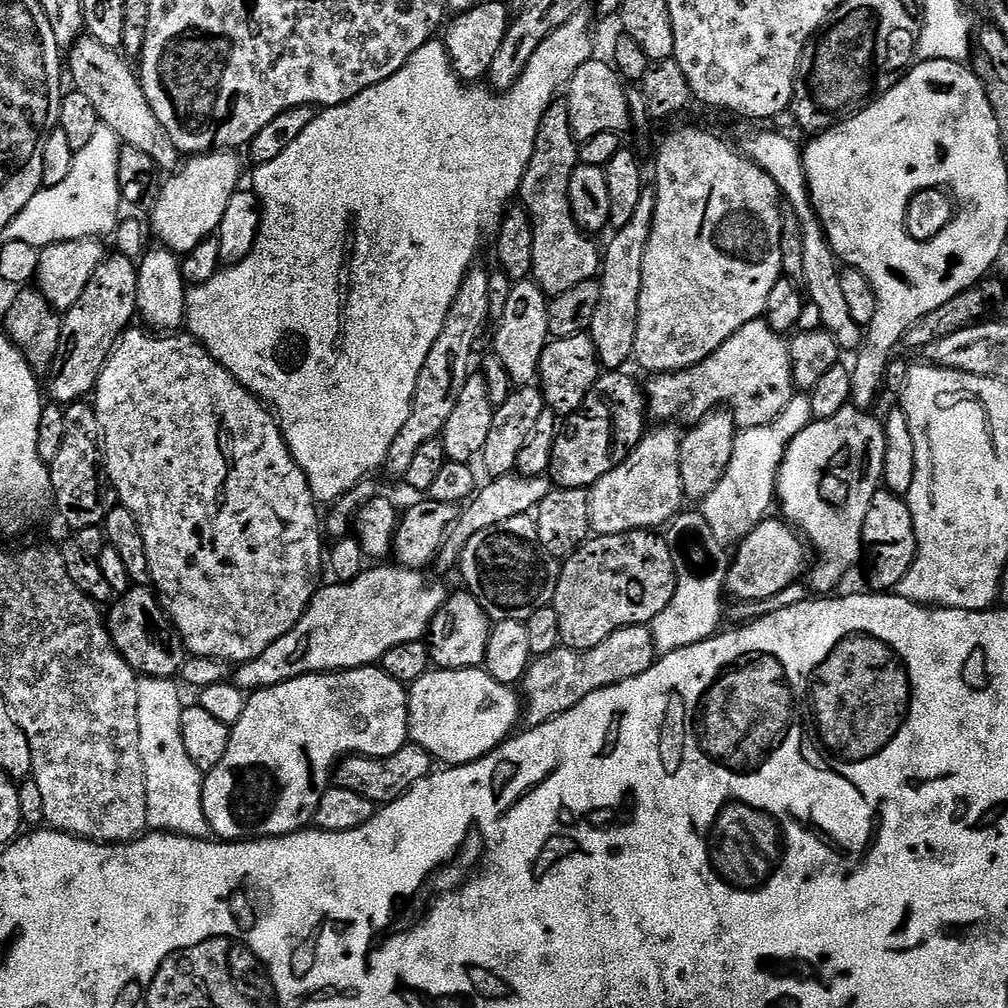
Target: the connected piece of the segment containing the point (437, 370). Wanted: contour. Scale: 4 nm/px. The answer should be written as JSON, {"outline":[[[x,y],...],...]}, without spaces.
{"outline":[[[478,294],[472,304],[457,302],[448,312],[448,320],[444,324],[442,334],[430,346],[430,354],[426,354],[425,365],[418,376],[416,393],[413,395],[412,412],[406,419],[402,430],[391,443],[388,456],[383,467],[396,478],[402,478],[410,467],[416,452],[422,447],[422,442],[435,440],[446,426],[446,418],[454,410],[454,402],[458,402],[458,394],[462,394],[462,386],[466,386],[466,378],[470,375],[468,363],[472,360],[472,347],[476,339],[484,332],[484,323],[489,322],[488,302],[484,294]]]}

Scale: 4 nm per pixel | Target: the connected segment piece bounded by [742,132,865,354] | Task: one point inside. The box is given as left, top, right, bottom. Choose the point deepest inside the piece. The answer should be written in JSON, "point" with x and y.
{"point":[781,158]}

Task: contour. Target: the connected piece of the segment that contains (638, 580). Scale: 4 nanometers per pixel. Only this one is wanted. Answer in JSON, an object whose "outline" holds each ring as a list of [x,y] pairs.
{"outline":[[[641,530],[618,533],[616,536],[597,535],[585,540],[563,561],[550,605],[558,614],[558,630],[563,647],[585,652],[618,630],[635,624],[651,625],[653,618],[666,610],[670,598],[674,598],[676,571],[667,539],[656,534],[652,530]]]}

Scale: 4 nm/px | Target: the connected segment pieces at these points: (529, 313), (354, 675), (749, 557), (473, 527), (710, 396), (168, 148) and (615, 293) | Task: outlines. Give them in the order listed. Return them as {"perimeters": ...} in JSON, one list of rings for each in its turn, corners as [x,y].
{"perimeters":[[[[531,279],[521,280],[513,283],[510,296],[507,299],[505,310],[496,324],[496,348],[494,355],[502,358],[502,366],[506,366],[506,374],[512,379],[513,385],[532,386],[537,383],[540,374],[540,363],[542,362],[542,350],[549,342],[548,334],[548,301],[543,290]]],[[[380,666],[317,672],[287,680],[278,686],[257,688],[248,696],[242,718],[231,725],[222,762],[204,777],[202,806],[208,827],[224,842],[289,836],[292,832],[307,829],[313,823],[318,802],[329,788],[341,758],[353,754],[393,756],[409,740],[408,688]]],[[[766,518],[758,526],[754,526],[754,530],[750,530],[750,534],[746,539],[741,540],[735,549],[734,555],[731,557],[728,565],[728,582],[726,592],[733,601],[747,602],[749,600],[769,600],[774,598],[774,594],[782,594],[782,590],[792,587],[801,579],[800,575],[805,575],[806,560],[804,564],[804,548],[806,552],[806,544],[802,539],[801,533],[793,528],[791,524],[783,519]]],[[[519,474],[498,476],[488,483],[492,484],[486,485],[485,488],[483,485],[472,497],[467,507],[461,511],[460,516],[456,519],[456,524],[448,532],[448,537],[445,538],[444,544],[436,556],[435,567],[455,569],[459,565],[460,555],[464,553],[466,542],[470,542],[470,538],[474,538],[474,534],[478,534],[478,530],[486,530],[489,526],[498,526],[498,522],[506,522],[506,518],[529,515],[533,510],[539,508],[541,502],[554,490],[554,485],[547,475],[536,477]]],[[[761,318],[754,322],[746,322],[738,334],[734,334],[712,356],[698,362],[693,368],[684,368],[681,372],[657,372],[647,377],[648,385],[642,391],[646,397],[646,412],[656,422],[675,422],[677,425],[691,426],[700,423],[706,416],[711,416],[721,406],[726,406],[732,414],[732,421],[737,429],[766,426],[774,422],[794,395],[792,383],[792,363],[788,340],[781,333],[774,331],[768,321]]],[[[91,34],[81,35],[66,52],[67,75],[69,72],[76,83],[73,85],[86,94],[86,98],[90,98],[94,110],[98,110],[101,125],[114,130],[124,144],[135,146],[137,150],[142,150],[142,154],[150,154],[157,169],[175,169],[181,163],[182,153],[174,146],[170,134],[166,134],[166,126],[162,126],[154,110],[150,110],[150,102],[146,102],[139,75],[133,65],[131,68],[127,63],[129,61],[117,49],[102,46],[102,42],[95,40]]],[[[645,190],[634,210],[634,218],[611,233],[612,241],[602,252],[602,275],[598,280],[600,301],[592,319],[590,335],[597,358],[608,370],[623,369],[624,363],[633,359],[634,338],[638,334],[638,298],[642,294],[642,258],[646,258],[655,209],[655,191]]]]}

